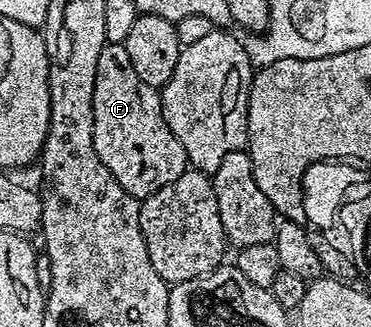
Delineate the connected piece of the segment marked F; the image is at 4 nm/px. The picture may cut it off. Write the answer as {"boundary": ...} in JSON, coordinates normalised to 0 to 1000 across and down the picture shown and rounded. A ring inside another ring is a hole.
{"boundary":[[[286,131],[267,162],[251,287],[251,440],[267,492],[299,517],[299,541],[372,615],[439,578],[439,566],[461,566],[504,520],[493,443],[434,352],[426,269],[375,248],[334,131]]]}

